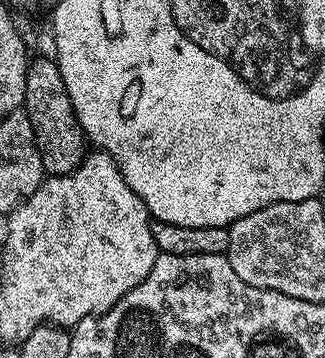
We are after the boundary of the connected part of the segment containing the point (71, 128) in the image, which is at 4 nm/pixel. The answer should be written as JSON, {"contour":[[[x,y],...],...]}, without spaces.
{"contour":[[[53,56],[38,57],[35,61],[33,58],[27,64],[24,112],[32,123],[36,147],[42,156],[43,170],[49,176],[63,177],[64,174],[77,169],[88,155],[88,142],[78,122],[76,111],[72,107],[68,87],[64,87],[58,62]]]}

